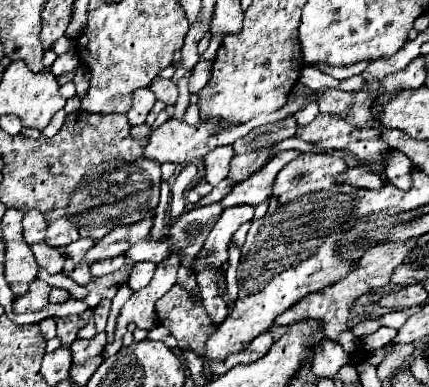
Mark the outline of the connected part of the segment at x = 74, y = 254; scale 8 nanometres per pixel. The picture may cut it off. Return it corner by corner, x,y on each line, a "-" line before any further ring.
81,238
81,240
77,240
77,242
67,244
67,246
63,248
63,254
65,254
65,258
69,258
69,260
73,260
73,262
79,262
79,260
83,258
83,254
85,254
93,244
95,244
95,240
91,240
91,238

